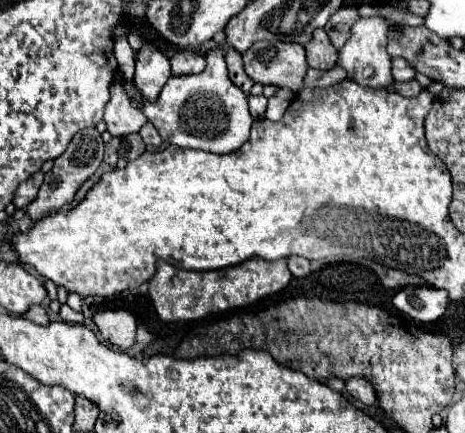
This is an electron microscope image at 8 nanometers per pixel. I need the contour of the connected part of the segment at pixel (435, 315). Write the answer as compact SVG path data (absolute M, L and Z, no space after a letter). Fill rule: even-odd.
M407 286L393 296L393 306L417 322L435 322L447 310L447 292L433 286Z

